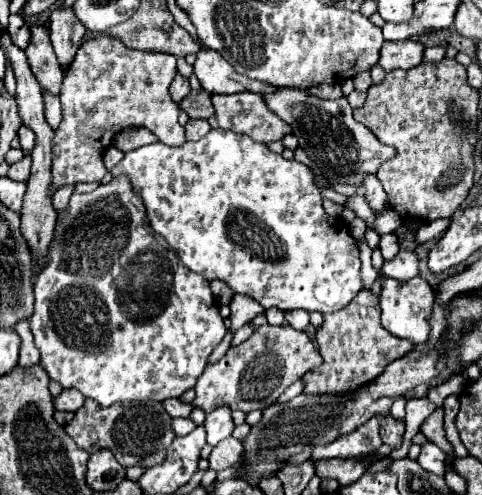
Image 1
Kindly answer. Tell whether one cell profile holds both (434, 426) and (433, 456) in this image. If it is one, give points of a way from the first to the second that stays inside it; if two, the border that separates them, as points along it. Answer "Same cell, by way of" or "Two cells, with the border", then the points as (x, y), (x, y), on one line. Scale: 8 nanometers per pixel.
Two cells, with the border (429, 441), (436, 443), (446, 453), (446, 472)

